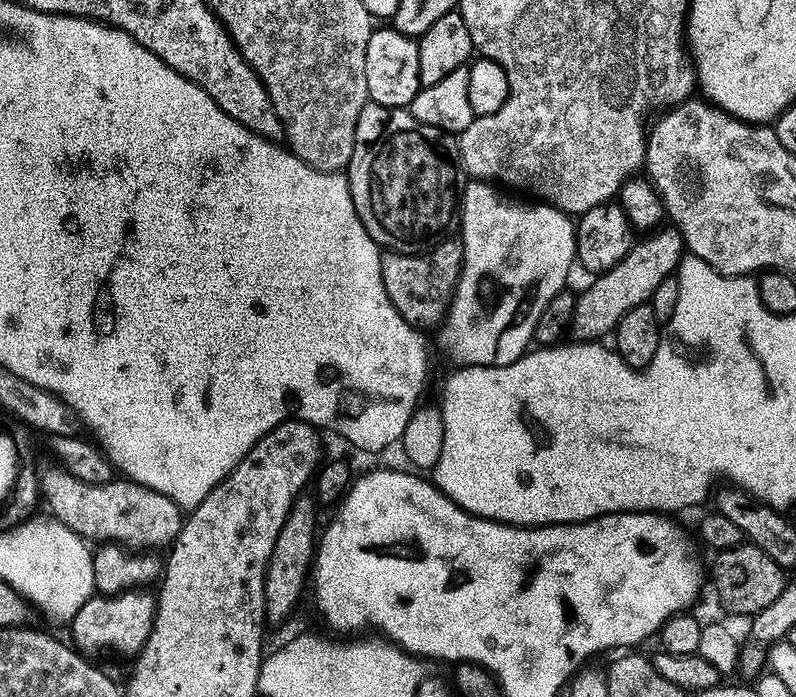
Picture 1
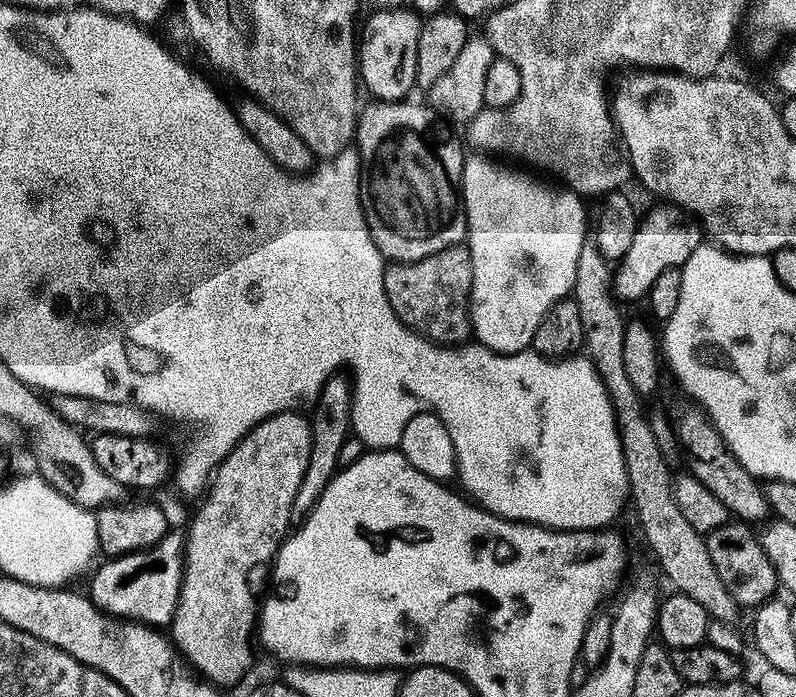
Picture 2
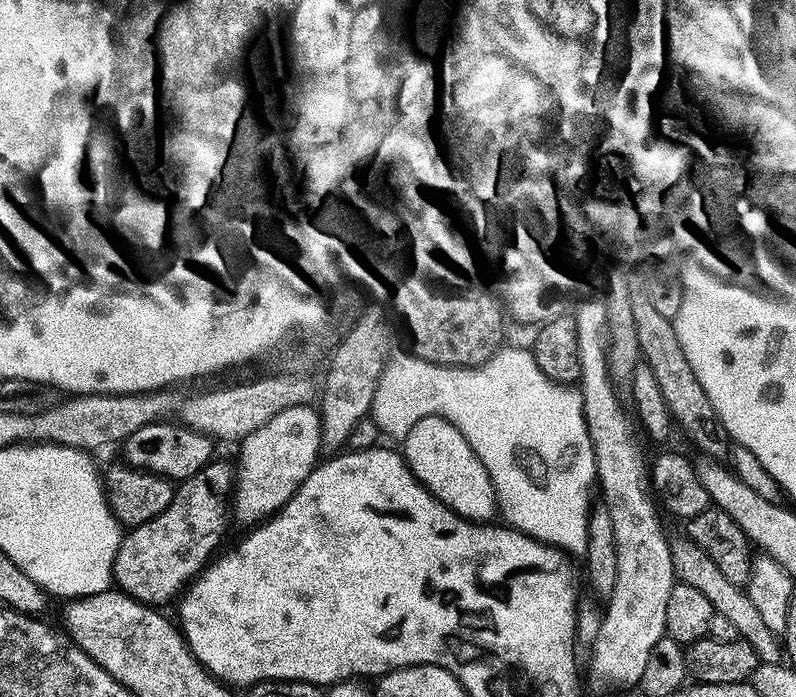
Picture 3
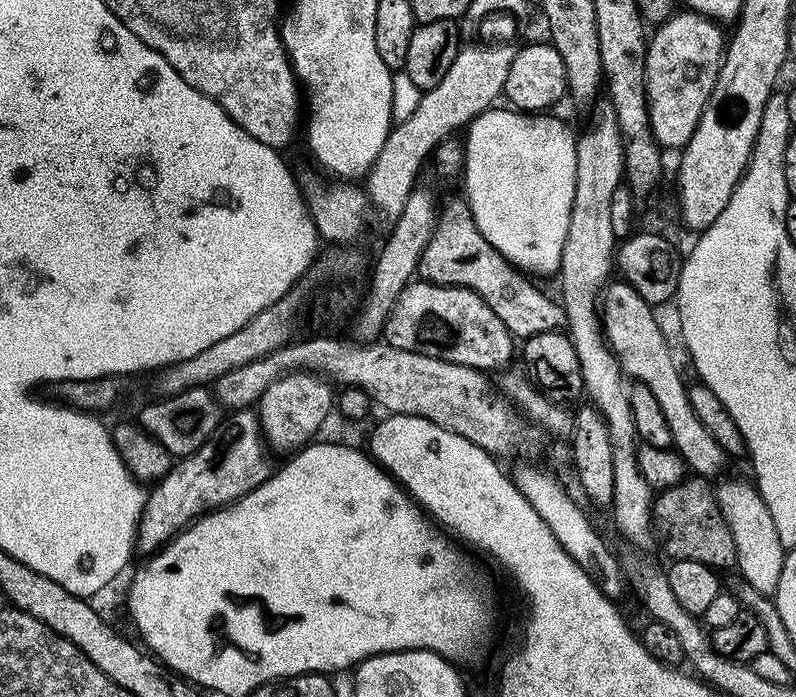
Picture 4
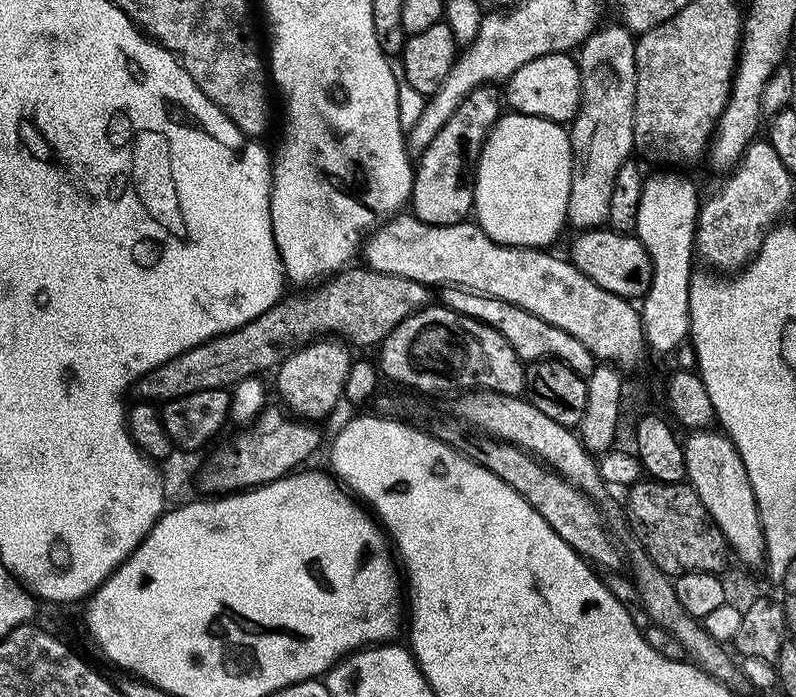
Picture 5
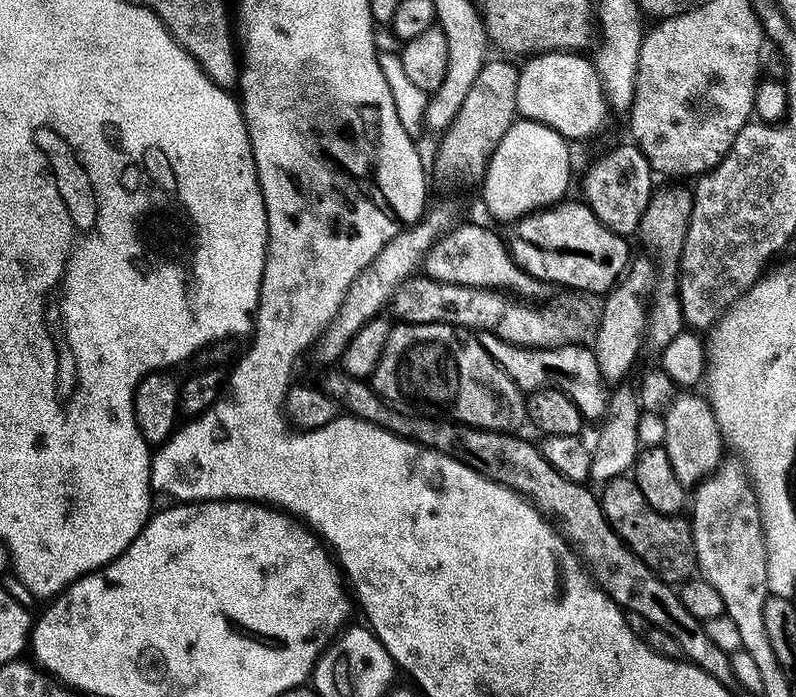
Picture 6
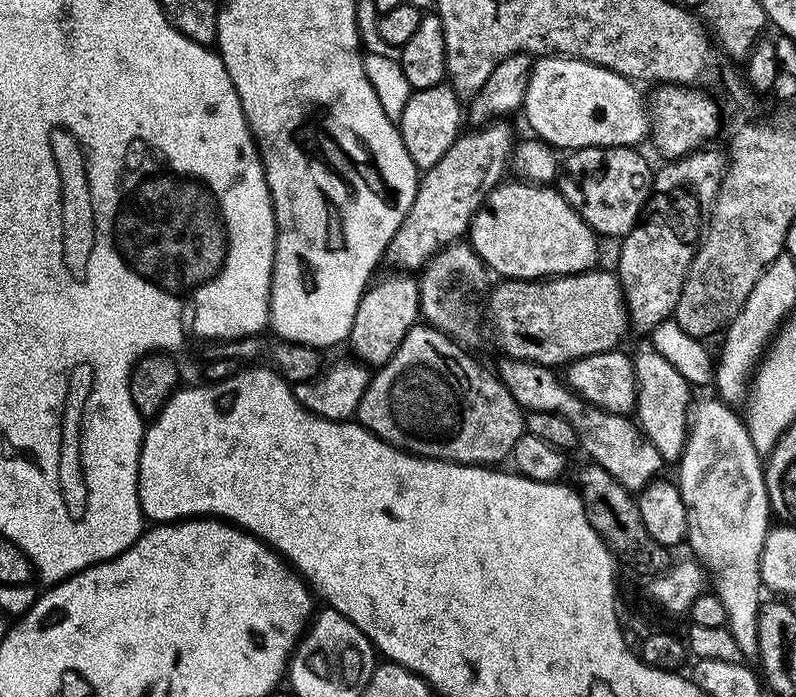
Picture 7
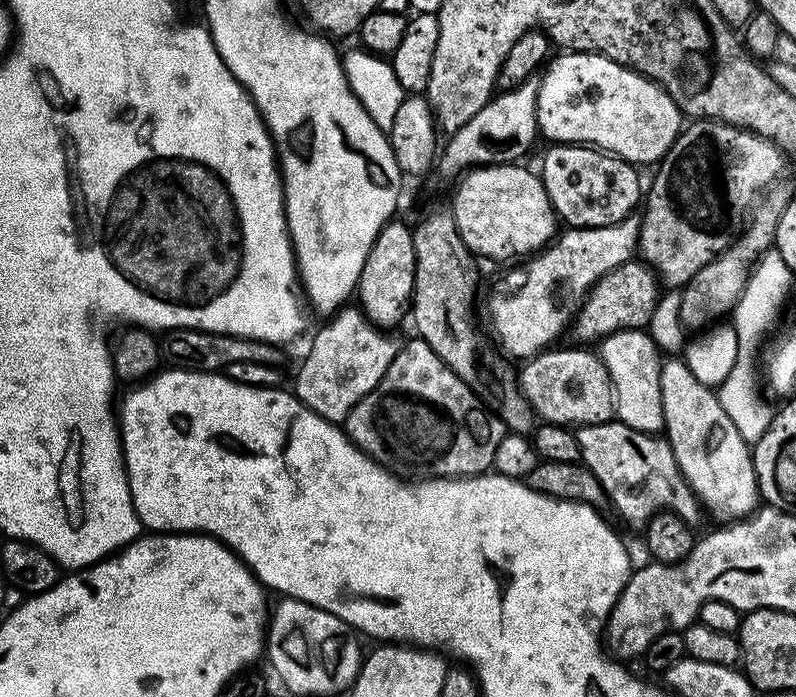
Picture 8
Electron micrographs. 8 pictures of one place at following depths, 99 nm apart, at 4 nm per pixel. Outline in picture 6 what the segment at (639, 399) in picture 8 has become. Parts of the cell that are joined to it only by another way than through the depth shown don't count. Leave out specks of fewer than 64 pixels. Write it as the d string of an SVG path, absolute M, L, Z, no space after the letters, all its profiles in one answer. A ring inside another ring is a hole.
M694 392L679 393L664 412L664 440L662 447L670 458L670 464L674 467L674 474L685 488L695 487L701 480L708 476L714 469L718 468L723 461L724 448L726 452L726 441L721 434L720 424L714 418L712 405L705 397L694 395Z

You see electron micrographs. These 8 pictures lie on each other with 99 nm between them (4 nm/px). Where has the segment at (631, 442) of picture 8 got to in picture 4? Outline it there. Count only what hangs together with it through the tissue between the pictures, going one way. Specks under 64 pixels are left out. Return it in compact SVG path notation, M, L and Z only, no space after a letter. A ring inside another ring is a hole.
M463 199L452 200L448 204L448 209L444 213L441 211L438 216L438 223L435 225L432 233L430 243L425 247L422 255L423 263L429 264L432 269L426 273L429 281L437 284L443 284L445 286L456 286L461 282L466 282L467 287L472 291L477 292L480 297L485 300L486 303L494 310L494 314L498 314L498 318L502 318L502 322L516 338L527 338L538 332L543 332L546 325L549 329L560 330L565 327L566 324L566 312L562 307L552 308L552 304L546 297L540 296L536 300L536 305L533 306L530 301L523 300L520 297L520 280L517 269L508 263L507 260L502 257L499 252L488 244L486 238L482 233L476 229L475 220L472 217L471 210L467 203Z

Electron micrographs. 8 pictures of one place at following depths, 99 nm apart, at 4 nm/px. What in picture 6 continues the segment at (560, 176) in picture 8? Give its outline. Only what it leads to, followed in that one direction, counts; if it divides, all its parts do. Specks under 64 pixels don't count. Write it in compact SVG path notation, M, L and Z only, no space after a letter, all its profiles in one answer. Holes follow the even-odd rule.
M625 142L625 144L618 145L617 148L610 149L597 164L592 164L585 170L582 200L594 212L602 226L608 227L616 235L628 238L631 237L631 232L633 234L639 229L643 214L652 199L654 193L652 179L654 179L652 167L646 161L642 150L631 142Z

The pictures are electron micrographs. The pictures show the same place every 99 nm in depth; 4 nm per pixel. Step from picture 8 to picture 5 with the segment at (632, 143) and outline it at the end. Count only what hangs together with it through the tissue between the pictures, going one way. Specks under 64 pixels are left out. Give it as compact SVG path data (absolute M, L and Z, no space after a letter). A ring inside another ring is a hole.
M552 52L526 62L506 81L507 107L513 113L534 115L556 124L567 125L580 109L580 65L570 57L572 56L562 52Z

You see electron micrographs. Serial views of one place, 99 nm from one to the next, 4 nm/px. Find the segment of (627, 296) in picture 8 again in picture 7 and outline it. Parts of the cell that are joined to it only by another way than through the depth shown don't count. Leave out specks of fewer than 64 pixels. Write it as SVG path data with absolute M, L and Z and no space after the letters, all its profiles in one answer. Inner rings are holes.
M596 266L591 271L557 276L543 282L501 279L500 285L487 296L488 316L492 319L497 342L504 347L503 355L513 360L528 360L531 364L567 366L588 355L613 351L624 331L629 331L628 307L624 305L624 289L620 287L619 276L615 271L603 272L601 268Z

